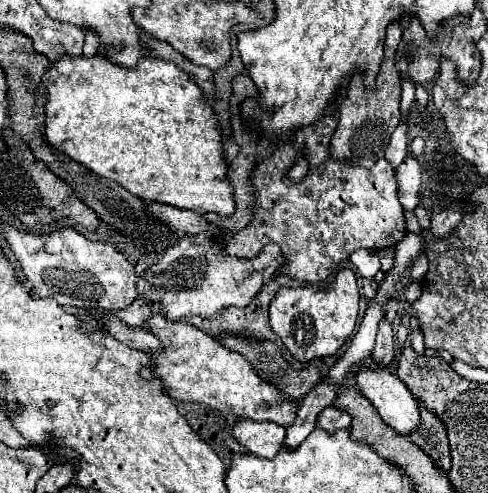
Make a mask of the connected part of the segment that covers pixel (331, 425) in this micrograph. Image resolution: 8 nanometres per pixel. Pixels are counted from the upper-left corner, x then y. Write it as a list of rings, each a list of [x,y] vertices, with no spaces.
[[[328,406],[320,412],[318,416],[318,426],[324,428],[326,432],[336,432],[340,428],[350,428],[350,414],[342,412],[340,408]]]

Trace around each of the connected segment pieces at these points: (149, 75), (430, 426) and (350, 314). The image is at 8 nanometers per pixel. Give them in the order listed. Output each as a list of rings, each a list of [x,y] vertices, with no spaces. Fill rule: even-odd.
[[[102,54],[92,58],[62,56],[62,60],[46,70],[42,82],[48,88],[48,102],[44,106],[46,140],[66,158],[90,168],[98,176],[122,184],[146,202],[162,202],[194,210],[196,214],[216,212],[230,216],[234,212],[234,190],[226,180],[218,120],[202,100],[202,90],[176,64],[144,56],[134,68],[122,68],[108,62]]]
[[[420,406],[420,412],[422,412],[422,424],[416,432],[410,434],[412,442],[420,446],[442,470],[450,470],[450,450],[444,424],[424,406]]]
[[[342,268],[324,290],[316,290],[314,286],[282,286],[268,308],[270,326],[298,362],[310,362],[336,354],[352,336],[358,318],[358,302],[360,292],[356,276],[350,268]]]

